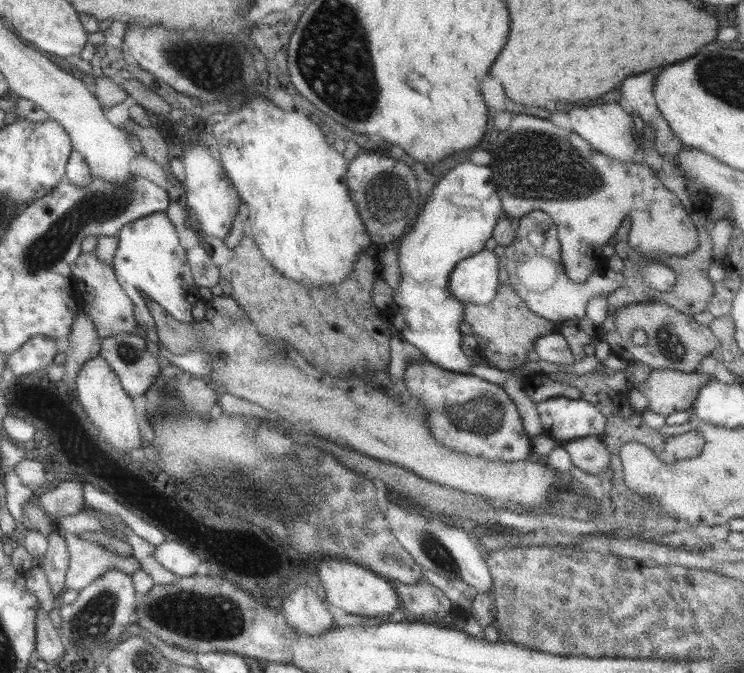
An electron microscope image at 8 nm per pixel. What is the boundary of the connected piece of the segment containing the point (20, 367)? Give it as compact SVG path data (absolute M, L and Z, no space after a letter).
M33 334L21 346L7 355L4 370L17 377L37 372L53 360L57 352L55 340L43 334Z

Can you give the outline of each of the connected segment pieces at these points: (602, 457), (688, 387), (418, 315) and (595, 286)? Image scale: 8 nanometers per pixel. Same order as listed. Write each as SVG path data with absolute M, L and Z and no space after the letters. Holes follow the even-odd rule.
M600 436L567 441L562 446L573 466L588 474L601 475L609 466L609 452Z
M651 370L648 378L637 383L647 398L647 409L667 416L678 410L687 410L697 398L698 390L710 380L698 372L683 373L677 370Z
M471 161L463 162L463 164L454 166L447 172L447 174L444 174L439 178L437 184L431 188L429 197L425 200L425 203L417 217L415 217L413 224L411 224L410 228L407 229L397 243L393 244L398 256L397 261L399 261L399 285L397 285L397 289L392 290L391 303L386 309L386 315L392 320L391 324L393 324L393 328L397 330L397 336L401 337L405 342L413 345L421 354L423 354L428 362L435 364L442 370L464 374L464 372L468 370L468 367L473 364L471 358L467 358L467 356L465 356L465 352L461 350L463 334L459 331L459 325L463 320L464 304L453 297L451 289L447 286L447 280L449 280L449 275L451 275L453 268L455 268L461 260L464 260L465 258L485 249L485 242L492 238L492 231L493 227L495 227L495 223L497 223L499 217L503 216L506 215L503 212L503 208L501 208L501 200L499 200L499 194L497 194L497 188L495 188L495 182L493 182L493 178L491 176L491 169L484 165L471 164Z
M532 210L514 221L513 241L504 249L505 275L508 275L508 285L514 290L514 294L525 304L525 307L533 314L541 316L557 324L558 326L576 326L586 313L587 302L591 298L607 297L619 288L623 283L620 272L613 272L608 267L605 270L595 270L583 283L576 283L565 275L561 261L558 233L552 222L551 216L543 211ZM537 226L546 226L545 242L535 248L527 241L527 233Z

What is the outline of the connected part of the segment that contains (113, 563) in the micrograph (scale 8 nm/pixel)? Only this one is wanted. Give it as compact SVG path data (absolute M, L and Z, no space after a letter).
M69 532L61 534L69 555L64 580L69 590L81 590L91 584L91 581L105 569L116 568L128 575L140 569L139 561L133 554L126 557L118 556L92 540L82 540Z

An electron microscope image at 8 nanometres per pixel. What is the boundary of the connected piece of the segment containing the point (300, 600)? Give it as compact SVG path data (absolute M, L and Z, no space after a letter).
M307 584L291 590L283 599L280 610L285 622L299 634L323 634L333 626L325 604Z

